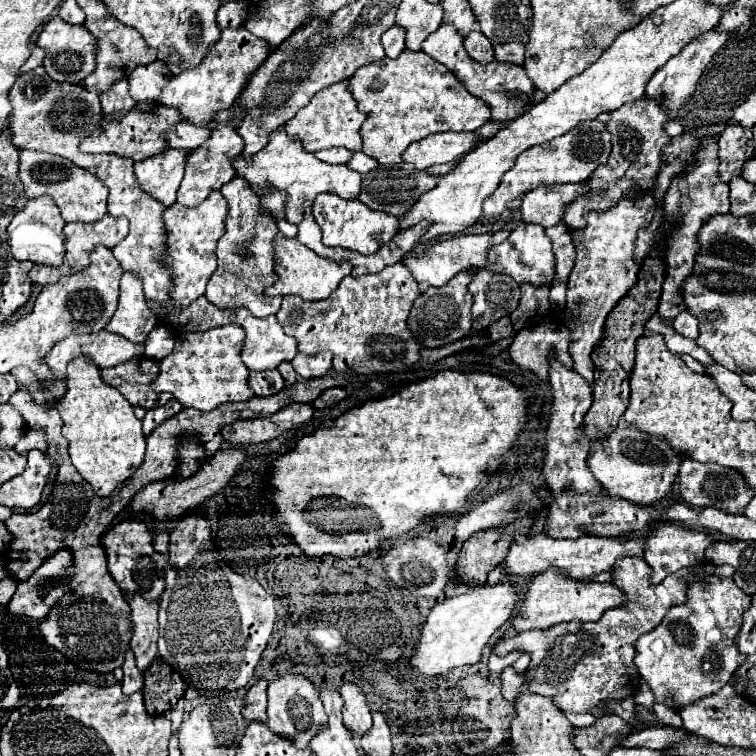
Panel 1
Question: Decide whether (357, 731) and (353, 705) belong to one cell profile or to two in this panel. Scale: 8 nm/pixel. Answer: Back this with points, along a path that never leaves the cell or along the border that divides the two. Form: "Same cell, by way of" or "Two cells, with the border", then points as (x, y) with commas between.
Same cell, by way of (357, 721)

